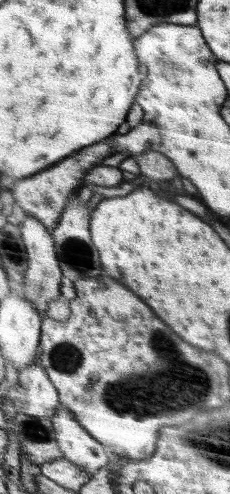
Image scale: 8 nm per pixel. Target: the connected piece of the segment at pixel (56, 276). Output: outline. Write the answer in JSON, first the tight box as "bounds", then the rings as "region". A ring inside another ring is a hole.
{"bounds":[22,216,64,320],"region":[[[34,216],[27,217],[22,224],[24,241],[30,252],[30,267],[25,275],[24,293],[25,296],[36,304],[36,308],[41,311],[41,316],[46,320],[50,317],[50,304],[54,300],[63,297],[61,286],[63,286],[64,270],[59,262],[59,253],[56,247],[55,237],[48,226]]]}

